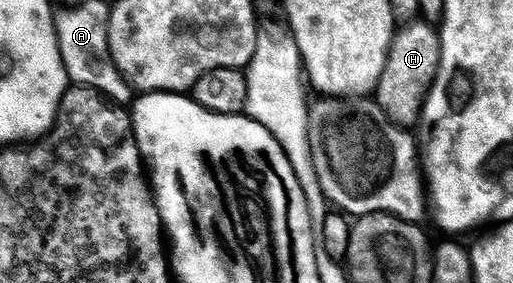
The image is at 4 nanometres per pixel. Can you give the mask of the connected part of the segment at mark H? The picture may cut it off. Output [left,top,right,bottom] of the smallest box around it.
[375,20,441,128]

